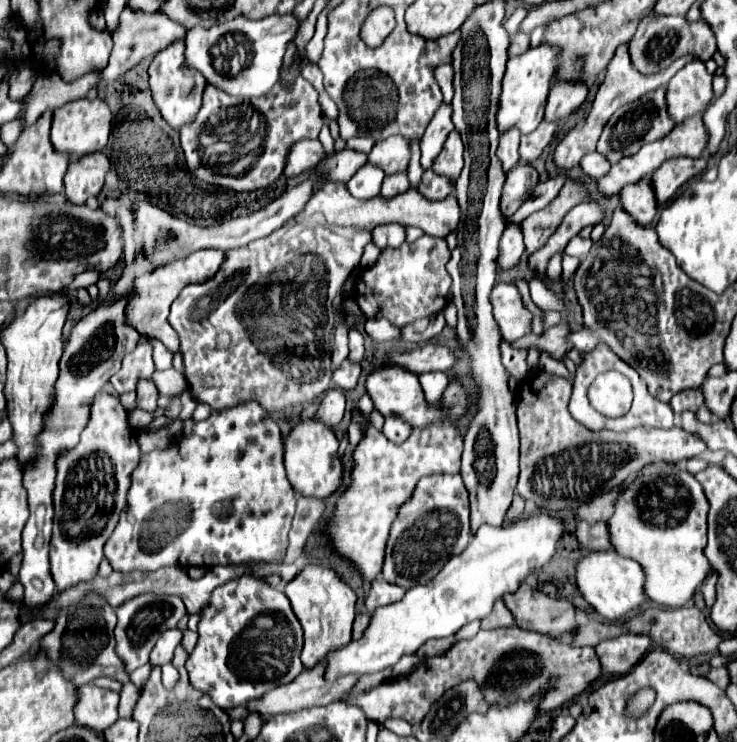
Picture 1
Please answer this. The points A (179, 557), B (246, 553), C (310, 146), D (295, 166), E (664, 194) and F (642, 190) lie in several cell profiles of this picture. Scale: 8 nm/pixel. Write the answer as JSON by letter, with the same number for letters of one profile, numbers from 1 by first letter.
{"A":1,"B":1,"C":2,"D":2,"E":3,"F":4}

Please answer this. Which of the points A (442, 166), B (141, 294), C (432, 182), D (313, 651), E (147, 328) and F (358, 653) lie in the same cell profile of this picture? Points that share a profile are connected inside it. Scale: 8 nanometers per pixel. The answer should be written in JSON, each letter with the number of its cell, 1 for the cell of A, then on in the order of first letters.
{"A":1,"B":2,"C":3,"D":4,"E":2,"F":5}

